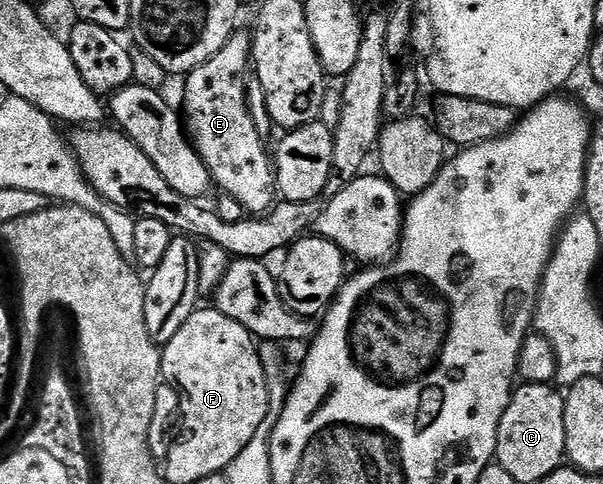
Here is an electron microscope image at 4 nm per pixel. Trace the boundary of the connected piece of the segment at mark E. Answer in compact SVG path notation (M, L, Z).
M237 31L224 44L222 51L206 63L202 63L193 73L187 74L184 85L184 109L182 108L182 125L187 132L193 148L206 163L210 171L215 188L220 193L230 195L238 199L238 203L244 208L245 214L263 215L271 210L278 197L276 188L276 171L273 158L264 150L266 141L258 137L257 128L251 118L245 93L245 78L250 69L252 59L252 33Z

